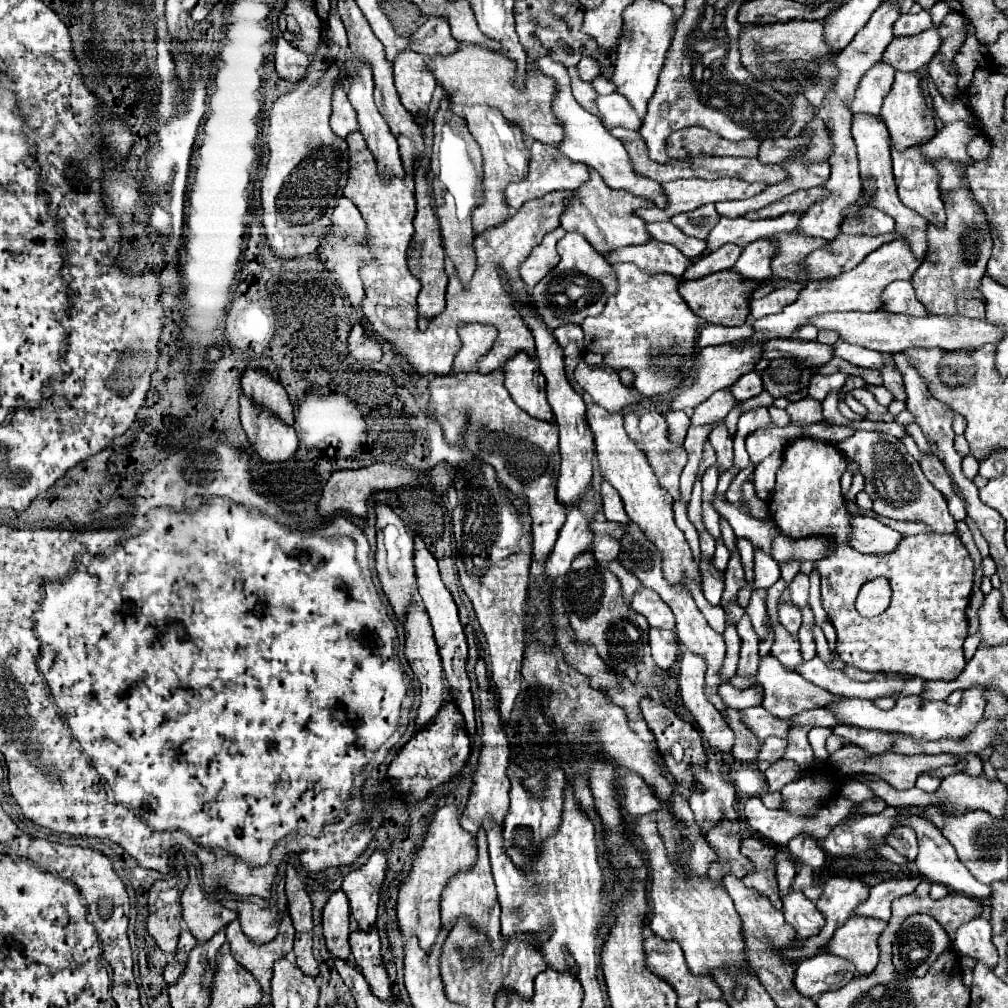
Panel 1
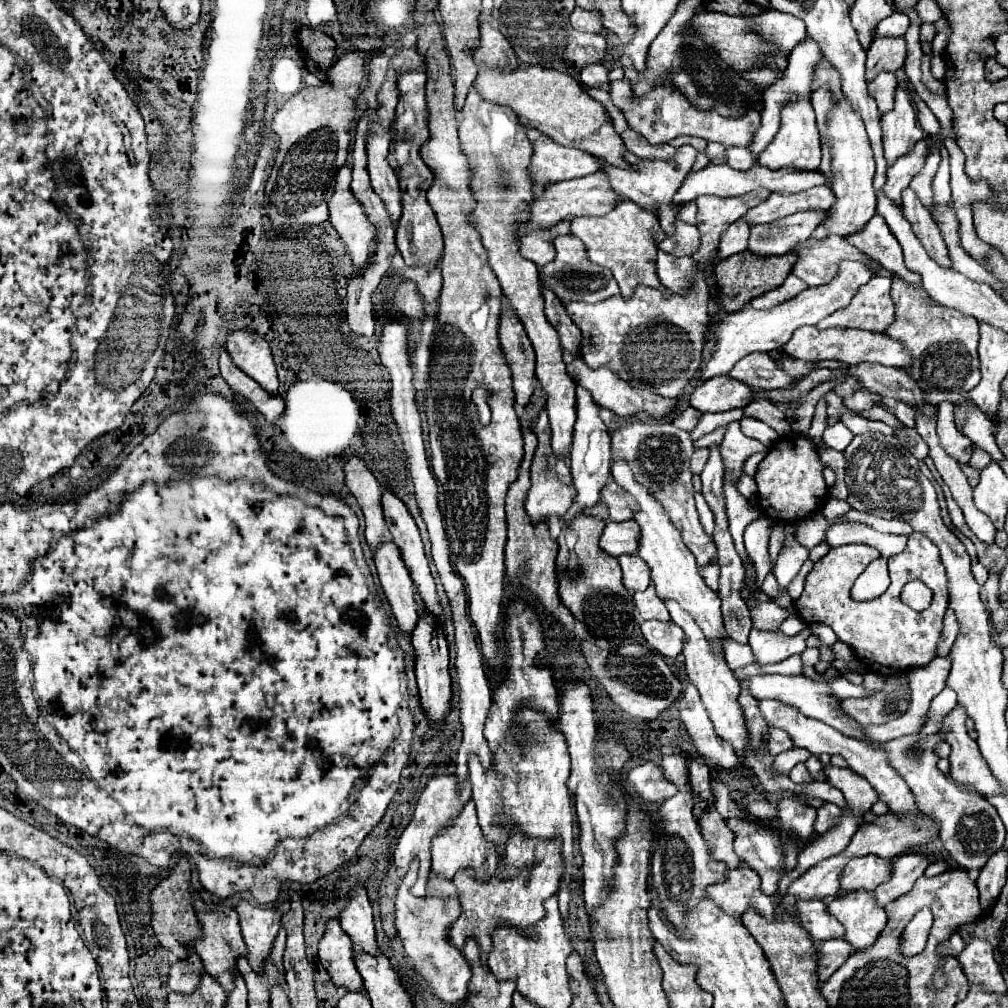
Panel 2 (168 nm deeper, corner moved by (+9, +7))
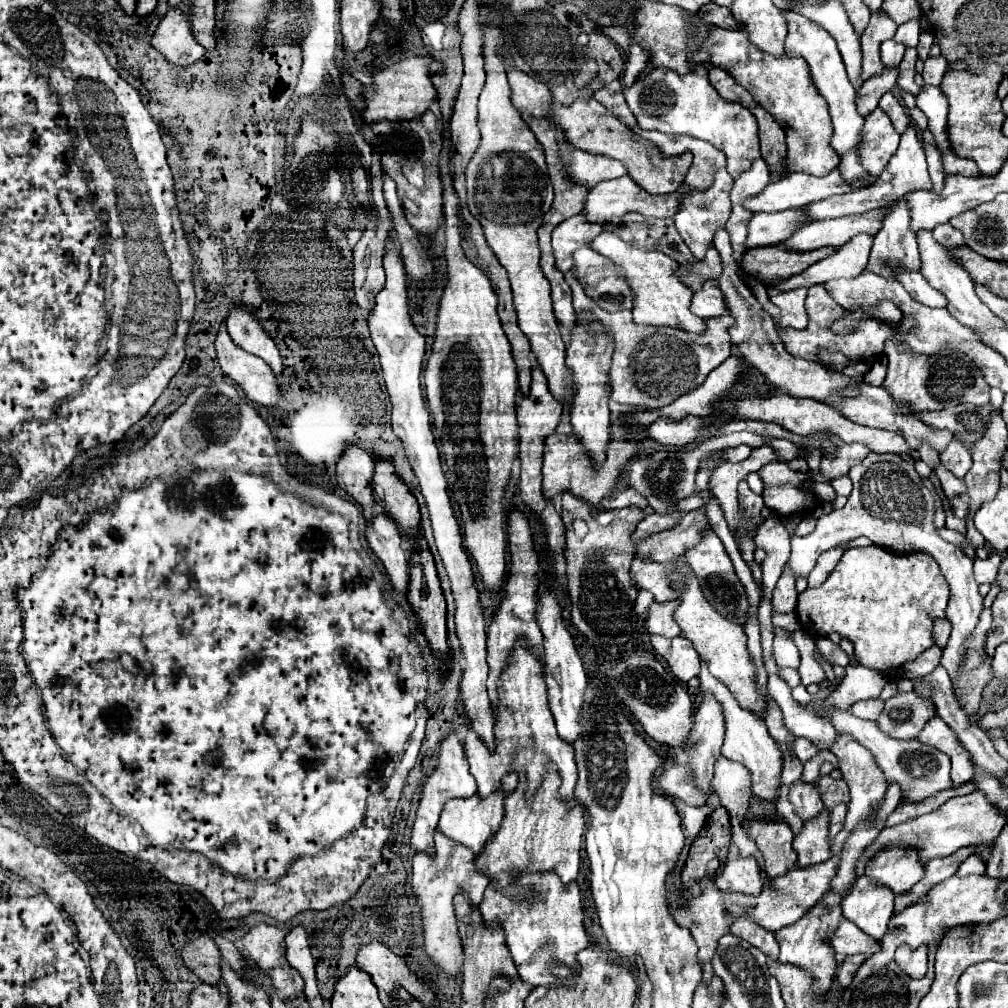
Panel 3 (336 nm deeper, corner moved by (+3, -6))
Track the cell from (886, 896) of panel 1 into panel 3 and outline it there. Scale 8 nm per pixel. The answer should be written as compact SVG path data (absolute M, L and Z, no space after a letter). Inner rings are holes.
M967 846L967 848L961 848L961 850L957 850L955 854L951 854L951 856L947 856L947 858L933 858L933 860L929 860L929 862L927 862L925 878L919 880L919 882L913 886L911 892L917 894L917 896L925 896L935 884L939 884L939 882L943 882L945 878L953 876L953 874L957 872L959 864L961 864L967 856L975 854L975 852L977 852L977 848Z

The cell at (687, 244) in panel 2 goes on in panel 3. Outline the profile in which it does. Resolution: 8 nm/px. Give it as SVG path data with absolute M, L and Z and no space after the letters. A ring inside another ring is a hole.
M711 246L709 250L707 250L707 256L705 256L705 260L701 260L701 262L693 262L693 276L689 276L687 272L685 272L685 268L681 268L679 266L679 276L681 276L681 280L689 286L689 288L693 288L693 292L695 290L701 290L703 288L703 284L707 282L707 280L717 280L719 276L721 276L721 270L723 268L723 262L721 262L721 256L719 256L719 252Z

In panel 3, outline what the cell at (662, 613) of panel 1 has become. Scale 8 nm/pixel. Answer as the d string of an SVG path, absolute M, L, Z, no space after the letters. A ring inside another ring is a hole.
M679 600L653 602L649 606L649 618L647 618L649 634L659 634L659 636L665 636L665 638L681 636L681 628L673 620L673 612L677 610L677 606L679 606Z

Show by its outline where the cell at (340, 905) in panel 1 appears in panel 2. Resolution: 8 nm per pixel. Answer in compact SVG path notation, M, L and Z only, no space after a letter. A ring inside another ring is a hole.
M327 919L317 955L321 965L329 971L333 983L347 989L359 989L363 985L363 979L359 979L359 971L353 963L353 943L349 935L341 929L339 919Z

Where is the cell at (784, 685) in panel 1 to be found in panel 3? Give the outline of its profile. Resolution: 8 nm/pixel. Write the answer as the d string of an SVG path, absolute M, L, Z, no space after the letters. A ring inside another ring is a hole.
M775 628L775 640L773 640L773 656L775 656L775 662L783 668L783 666L789 666L789 668L799 668L799 650L797 646L793 644L793 638L789 634L789 630L783 630L783 628Z

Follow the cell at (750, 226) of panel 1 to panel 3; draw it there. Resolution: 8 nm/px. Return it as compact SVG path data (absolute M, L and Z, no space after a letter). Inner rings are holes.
M911 124L911 128L905 134L901 134L901 144L899 144L897 152L893 154L891 162L887 164L887 168L883 170L883 174L877 178L875 184L871 184L867 188L861 188L861 190L851 190L851 192L841 194L841 196L831 196L831 198L821 200L817 204L809 204L807 206L809 218L813 218L813 220L825 220L825 218L841 218L841 216L861 214L861 212L869 212L873 208L887 206L887 204L903 198L909 192L931 190L933 184L931 184L931 178L929 178L929 172L927 172L925 152L923 152L921 146L923 144L921 144L921 140L919 140L919 136L915 132L915 126Z

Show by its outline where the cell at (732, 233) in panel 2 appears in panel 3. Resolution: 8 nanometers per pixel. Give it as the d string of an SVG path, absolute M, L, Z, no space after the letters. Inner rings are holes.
M789 208L773 214L755 214L749 224L747 248L781 244L809 222L811 218L805 214L805 208Z

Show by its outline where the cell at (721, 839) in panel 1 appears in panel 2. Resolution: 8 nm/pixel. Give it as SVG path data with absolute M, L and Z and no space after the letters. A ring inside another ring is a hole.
M741 863L739 867L727 869L727 879L723 883L709 885L707 895L737 919L741 919L747 907L755 907L761 915L767 915L767 919L771 919L775 905L767 895L761 893L759 885L759 875L747 863Z

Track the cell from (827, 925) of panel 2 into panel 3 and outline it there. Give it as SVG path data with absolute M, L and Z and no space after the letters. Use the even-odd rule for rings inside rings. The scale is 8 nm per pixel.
M841 920L839 928L831 936L829 944L833 946L833 950L837 954L843 954L843 956L851 956L851 954L871 956L881 950L881 944L877 940L873 940L871 936L867 936L865 932L861 932L851 920Z

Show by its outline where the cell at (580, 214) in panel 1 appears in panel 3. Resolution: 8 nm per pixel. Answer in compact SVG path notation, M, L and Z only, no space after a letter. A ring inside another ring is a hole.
M603 232L599 234L591 246L611 258L615 264L619 264L619 268L625 270L625 278L629 282L629 286L635 292L635 308L633 308L633 322L635 324L651 324L651 326L671 326L671 328L679 328L685 332L695 332L695 334L703 334L705 332L705 320L695 316L691 312L691 298L693 298L693 290L687 288L679 276L677 276L677 262L671 260L669 256L665 256L663 252L657 250L647 250L647 248L633 248L631 244L625 244L621 238L613 236L611 232Z

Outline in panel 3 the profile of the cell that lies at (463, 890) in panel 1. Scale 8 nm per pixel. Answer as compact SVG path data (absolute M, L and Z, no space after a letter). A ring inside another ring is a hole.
M509 772L505 776L505 780L501 780L501 788L497 788L497 792L489 794L487 798L481 798L479 794L473 794L471 798L455 798L455 800L447 800L441 812L441 820L439 820L439 830L449 836L451 840L457 840L469 848L473 848L473 852L481 852L481 848L485 846L485 840L489 836L493 836L493 832L501 826L501 818L503 818L503 798L505 792L511 792L517 786L519 776L515 772Z

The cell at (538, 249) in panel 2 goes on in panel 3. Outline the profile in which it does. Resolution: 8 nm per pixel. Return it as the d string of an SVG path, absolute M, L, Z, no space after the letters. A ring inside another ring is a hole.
M575 214L561 222L553 230L553 252L555 252L555 264L561 272L567 272L575 266L573 252L589 246L599 234L603 232L601 222L589 222L585 214Z

